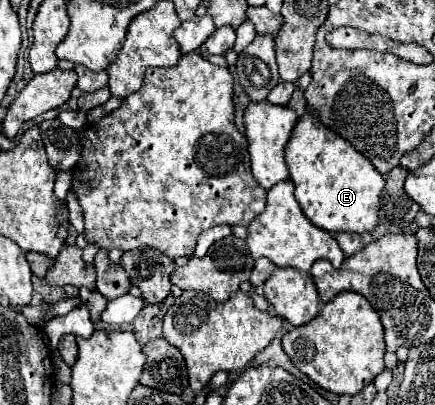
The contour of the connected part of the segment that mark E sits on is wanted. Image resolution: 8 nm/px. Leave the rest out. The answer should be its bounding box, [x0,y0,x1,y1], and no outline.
[286,111,384,233]

